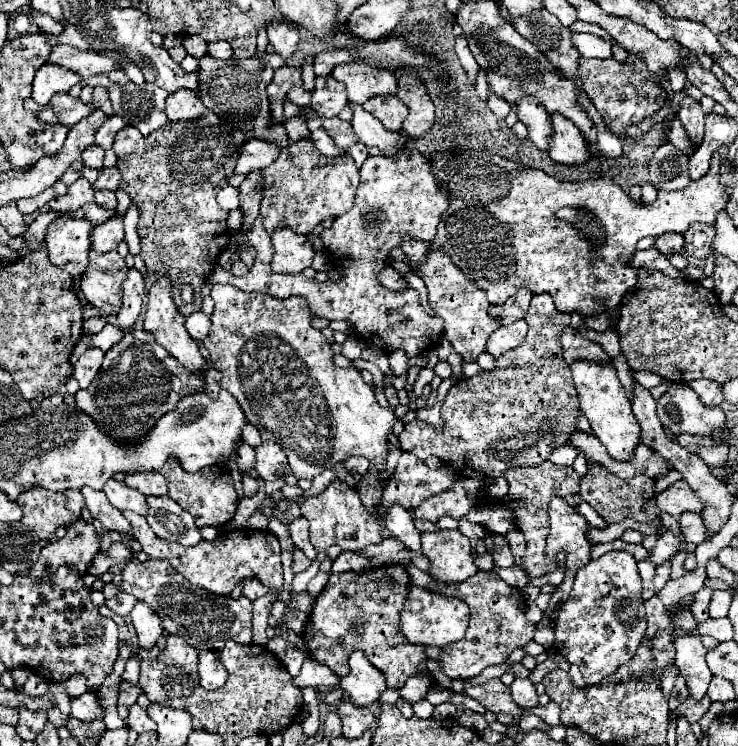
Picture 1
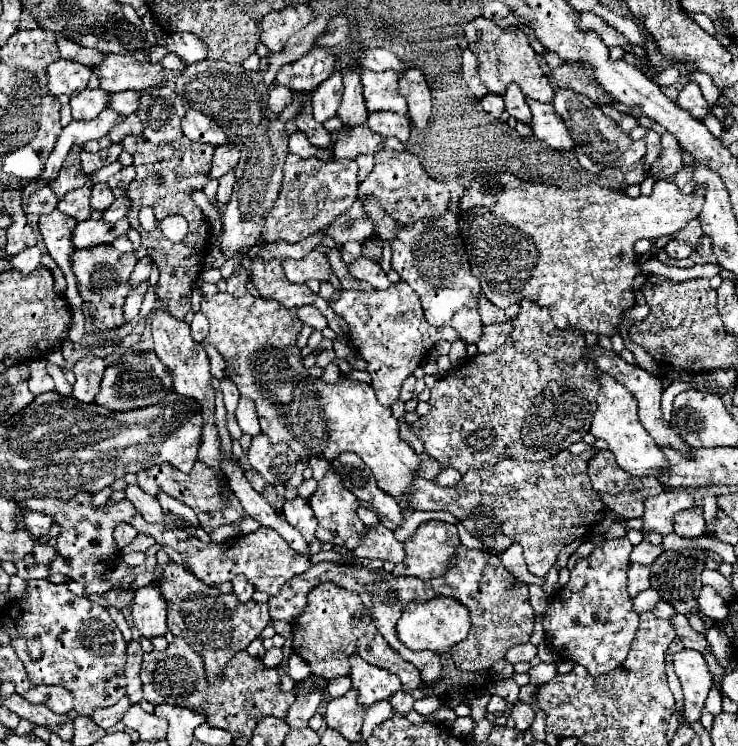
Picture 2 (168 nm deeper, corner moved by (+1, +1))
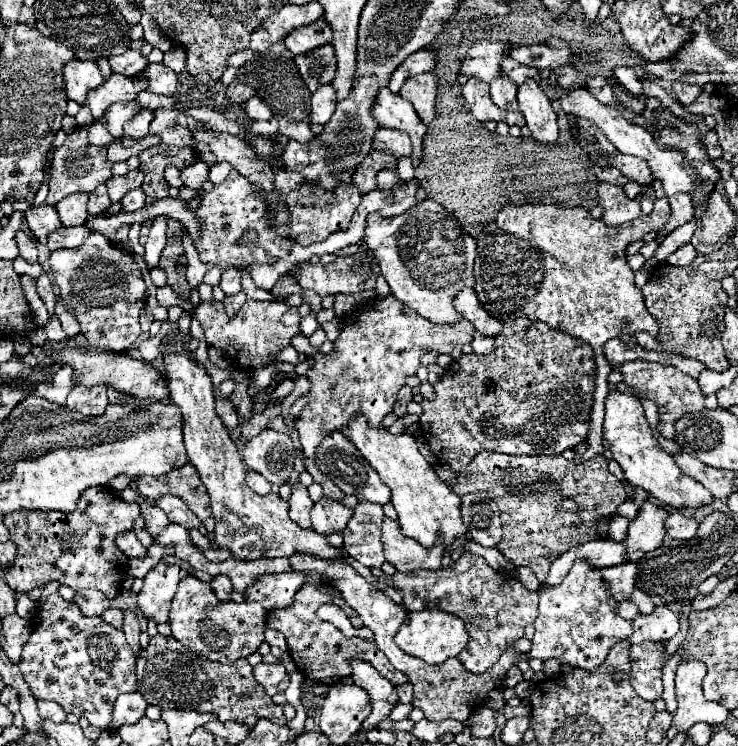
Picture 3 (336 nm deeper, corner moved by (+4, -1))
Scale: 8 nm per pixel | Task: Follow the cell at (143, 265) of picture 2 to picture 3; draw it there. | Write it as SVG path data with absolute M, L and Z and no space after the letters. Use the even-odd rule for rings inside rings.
M158 216L152 224L152 228L150 228L150 234L148 234L148 240L146 240L146 246L144 246L144 250L146 250L144 262L146 262L148 268L158 266L164 244L166 244L166 218Z

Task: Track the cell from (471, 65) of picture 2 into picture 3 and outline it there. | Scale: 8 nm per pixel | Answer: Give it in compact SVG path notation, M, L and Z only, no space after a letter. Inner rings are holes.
M468 78L468 82L462 86L462 96L464 100L470 104L472 114L480 120L480 122L488 122L488 120L504 120L510 126L524 126L524 116L520 112L508 112L498 108L488 94L488 84L480 82L476 78Z

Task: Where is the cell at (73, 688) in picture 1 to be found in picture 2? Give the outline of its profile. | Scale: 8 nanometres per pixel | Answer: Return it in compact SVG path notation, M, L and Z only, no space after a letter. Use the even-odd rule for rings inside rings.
M33 686L23 698L33 704L47 704L55 714L67 714L73 708L73 698L60 686Z

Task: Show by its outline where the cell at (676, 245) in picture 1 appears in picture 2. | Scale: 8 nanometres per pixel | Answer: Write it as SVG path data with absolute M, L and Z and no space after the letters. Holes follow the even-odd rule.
M671 240L671 242L665 246L665 252L669 254L669 258L681 260L681 258L689 258L689 254L693 252L693 248L691 248L687 242L683 242L683 240Z

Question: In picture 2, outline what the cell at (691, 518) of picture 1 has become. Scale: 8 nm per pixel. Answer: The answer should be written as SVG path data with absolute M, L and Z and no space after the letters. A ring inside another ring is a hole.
M693 506L689 510L677 512L673 516L673 526L675 534L681 538L697 538L705 532L705 520L703 520L703 510L699 506Z

